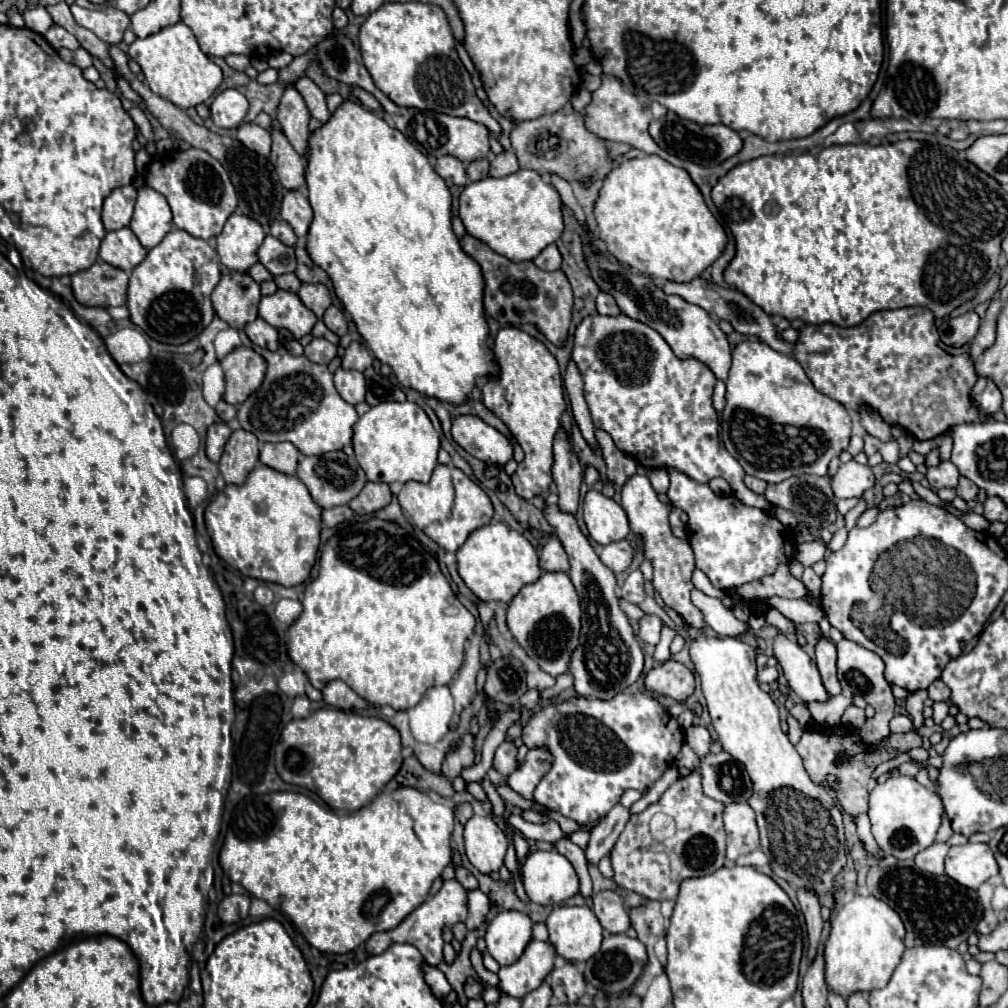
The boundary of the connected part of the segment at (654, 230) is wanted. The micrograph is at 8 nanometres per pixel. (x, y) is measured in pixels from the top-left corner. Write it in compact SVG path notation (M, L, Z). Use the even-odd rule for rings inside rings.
M660 156L632 158L608 172L594 202L594 218L608 252L654 280L690 282L722 254L728 242L688 172Z

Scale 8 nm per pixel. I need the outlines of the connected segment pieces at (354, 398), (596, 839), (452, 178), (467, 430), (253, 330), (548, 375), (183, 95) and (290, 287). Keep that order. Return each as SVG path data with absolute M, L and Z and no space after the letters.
M338 368L334 374L334 384L338 394L352 406L364 402L366 398L366 380L362 372L356 370L342 370Z
M616 804L604 820L598 822L594 830L590 830L590 840L586 846L586 860L590 864L598 864L602 856L610 854L614 848L614 842L618 840L620 832L624 830L626 822L630 818L630 810L624 808L622 804Z
M442 156L442 158L438 158L436 172L446 180L448 186L452 186L452 184L466 186L470 182L468 176L466 176L464 164L458 158L454 158L454 156Z
M472 414L454 416L450 432L460 448L482 462L504 466L512 458L512 446L508 438L490 424L482 422L482 418L474 418Z
M256 318L254 322L246 324L244 332L252 340L254 346L268 348L268 350L278 350L278 346L280 346L278 330L274 326L270 326L270 324L266 324L262 318Z
M502 328L494 340L494 358L500 366L498 376L486 376L482 384L482 400L506 426L524 450L524 460L512 474L512 484L518 496L530 500L548 492L552 486L552 440L564 412L562 376L558 362L542 342L518 328Z
M184 22L166 26L148 38L136 38L128 46L128 56L140 64L150 90L182 110L206 102L222 82L222 70L200 50L194 32Z
M282 274L282 276L276 276L274 282L276 282L276 286L278 286L280 290L294 292L294 294L296 294L296 292L300 290L300 286L302 286L302 282L296 278L296 274Z

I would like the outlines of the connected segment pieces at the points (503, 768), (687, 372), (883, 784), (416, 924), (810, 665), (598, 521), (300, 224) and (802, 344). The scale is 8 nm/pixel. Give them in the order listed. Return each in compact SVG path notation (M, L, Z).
M502 742L496 750L496 756L494 756L494 764L492 764L502 776L508 776L512 774L516 768L518 768L518 762L516 762L516 746L512 742Z
M594 314L584 318L574 332L572 360L582 374L584 398L594 426L608 432L620 452L650 470L676 468L688 478L694 478L694 482L708 484L712 478L724 478L730 484L732 494L742 504L756 508L770 506L764 496L758 496L744 486L742 466L728 454L722 442L718 444L718 412L712 404L716 376L702 362L680 360L654 328L632 320L626 314L618 314L614 318Z
M910 776L880 778L870 790L870 822L872 834L884 854L890 854L900 860L912 860L918 852L928 848L934 842L942 820L944 808L936 792L924 788Z
M456 878L454 880L444 880L438 894L432 896L432 900L426 900L424 904L420 904L394 930L372 934L368 938L368 942L366 942L366 950L368 950L368 954L380 954L392 944L412 944L412 946L416 946L420 950L420 954L424 956L424 960L430 966L438 966L442 962L442 946L444 946L442 926L452 926L456 922L464 922L466 916L468 916L468 906L466 906L466 890L464 890L464 886Z
M778 634L774 638L774 656L784 668L792 692L796 692L802 702L828 702L832 698L822 686L814 660L796 642Z
M590 490L582 504L584 522L590 532L590 538L598 544L610 544L624 540L630 534L626 512L612 498L602 496L596 490Z
M288 190L282 200L282 220L286 220L300 242L308 234L308 226L312 222L312 208L302 190Z
M922 306L882 310L874 312L864 322L854 328L832 328L832 324L820 324L818 330L814 324L800 328L798 340L792 348L792 358L798 360L798 364L804 368L806 376L812 380L818 392L826 394L828 398L834 398L846 410L856 414L858 410L862 410L862 406L870 406L872 410L878 410L878 414L890 426L900 424L916 440L942 436L946 434L946 430L950 430L950 426L962 422L984 424L992 418L988 414L982 414L980 406L970 396L978 380L978 374L974 374L974 360L970 358L970 354L948 354L940 346L936 318L930 310Z

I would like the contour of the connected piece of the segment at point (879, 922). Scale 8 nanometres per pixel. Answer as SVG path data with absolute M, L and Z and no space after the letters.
M856 894L832 920L830 936L824 944L826 984L842 998L856 992L870 992L886 986L904 954L904 924L900 916L874 896Z

